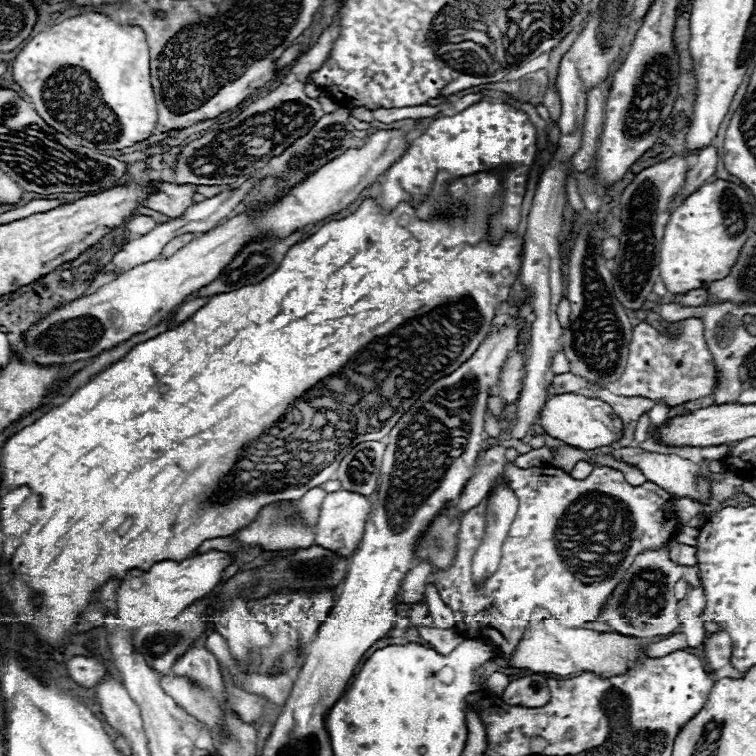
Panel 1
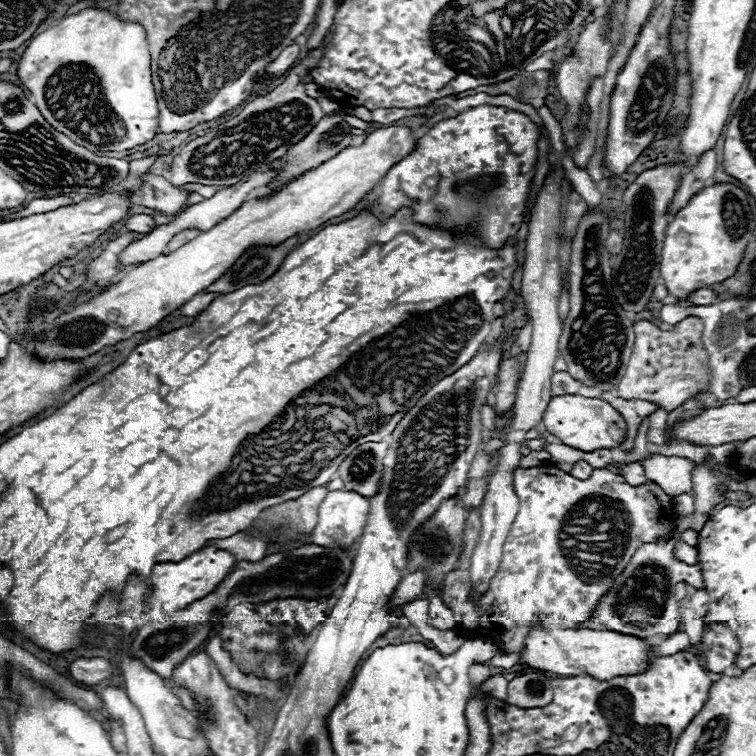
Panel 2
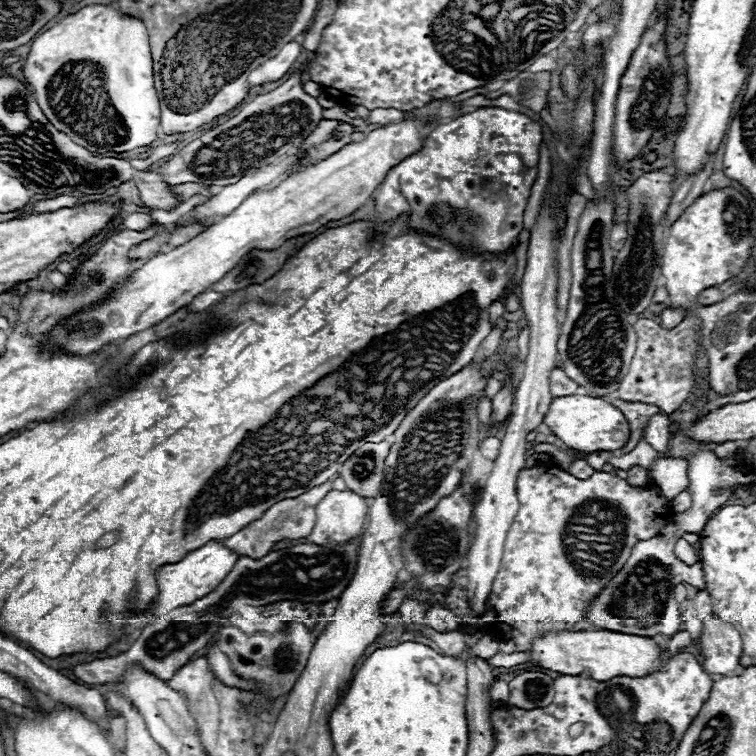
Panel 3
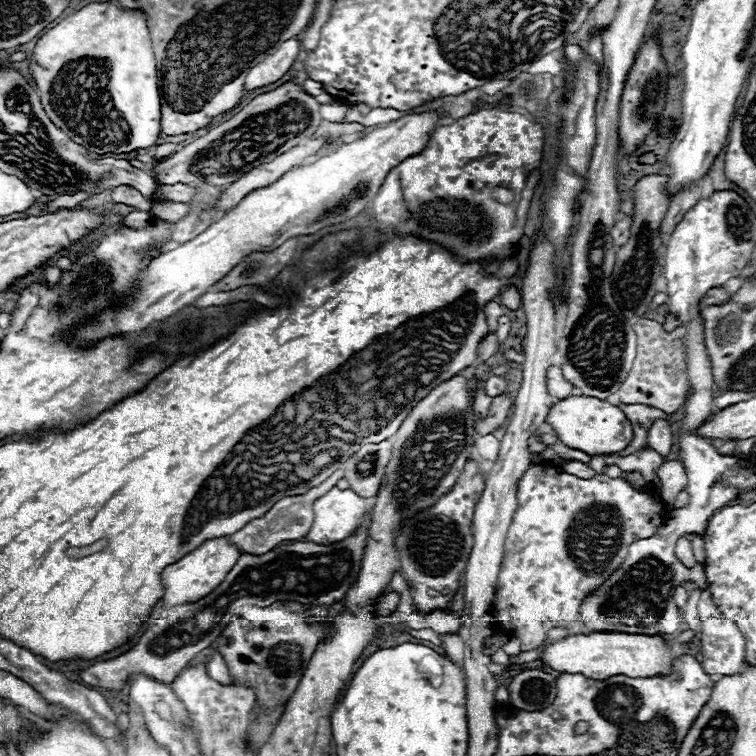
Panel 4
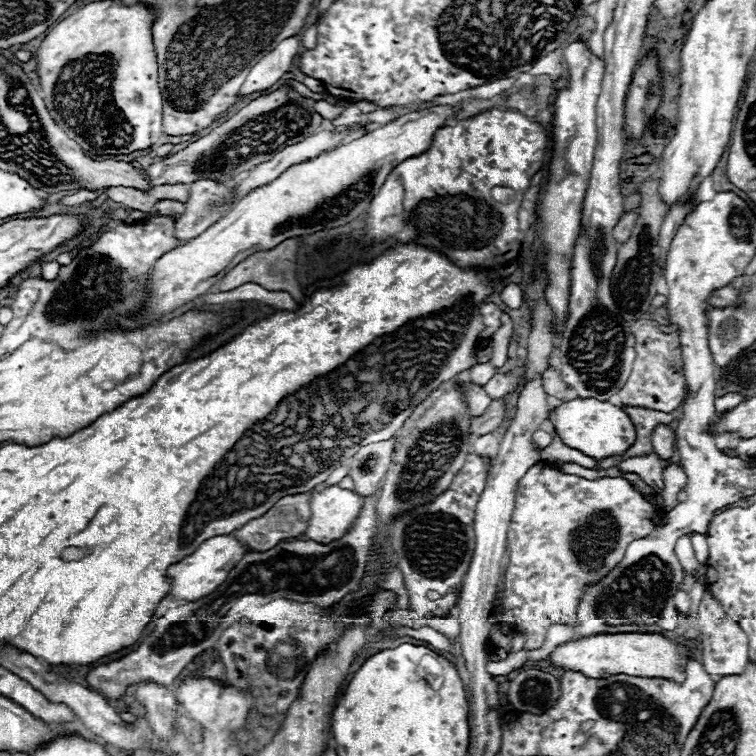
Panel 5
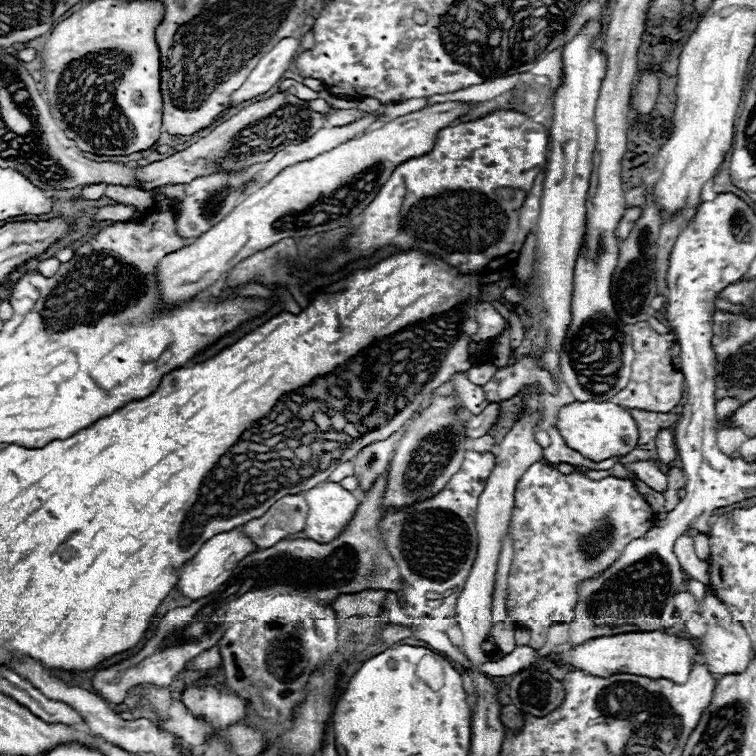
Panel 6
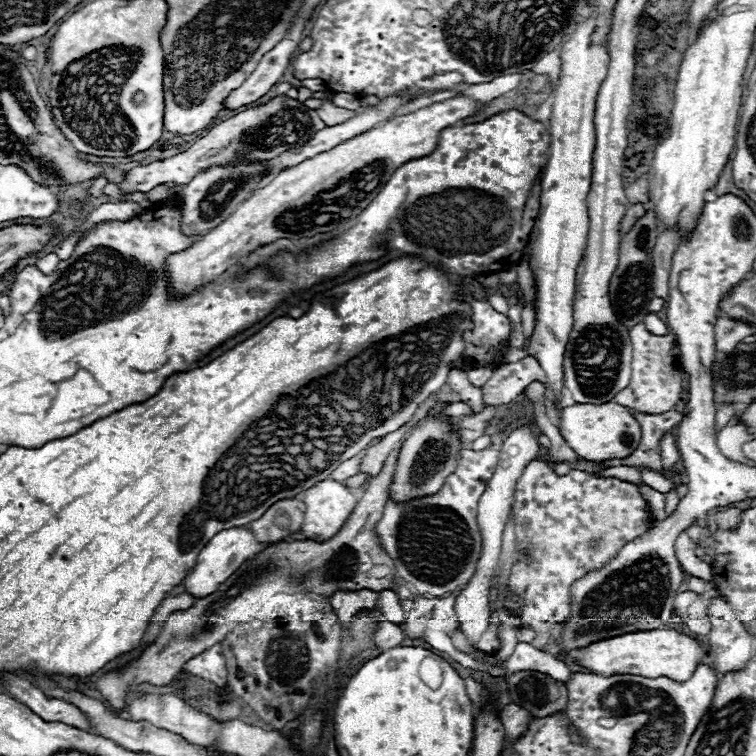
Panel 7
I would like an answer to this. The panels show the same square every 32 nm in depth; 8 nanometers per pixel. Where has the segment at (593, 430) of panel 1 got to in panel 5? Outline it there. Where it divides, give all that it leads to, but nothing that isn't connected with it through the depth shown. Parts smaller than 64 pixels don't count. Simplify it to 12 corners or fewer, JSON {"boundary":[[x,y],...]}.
{"boundary":[[610,402],[556,408],[562,442],[602,460],[636,442],[630,416]]}

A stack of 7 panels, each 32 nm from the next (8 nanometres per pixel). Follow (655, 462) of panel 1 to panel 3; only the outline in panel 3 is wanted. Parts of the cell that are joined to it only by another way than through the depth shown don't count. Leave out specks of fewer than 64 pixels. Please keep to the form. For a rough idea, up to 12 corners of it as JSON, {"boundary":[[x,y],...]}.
{"boundary":[[660,458],[650,474],[670,502],[688,490],[688,464]]}

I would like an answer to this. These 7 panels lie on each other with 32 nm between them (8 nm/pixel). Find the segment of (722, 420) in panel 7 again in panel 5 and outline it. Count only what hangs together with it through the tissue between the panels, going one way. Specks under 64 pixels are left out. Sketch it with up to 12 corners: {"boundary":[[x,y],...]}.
{"boundary":[[726,394],[714,402],[716,414],[728,412],[742,402],[740,394]]}

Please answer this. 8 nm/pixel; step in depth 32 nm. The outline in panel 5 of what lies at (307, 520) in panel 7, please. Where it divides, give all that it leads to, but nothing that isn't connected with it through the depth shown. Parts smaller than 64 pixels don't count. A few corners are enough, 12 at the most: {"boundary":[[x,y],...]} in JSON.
{"boundary":[[338,484],[314,488],[308,540],[338,540],[362,498]]}

